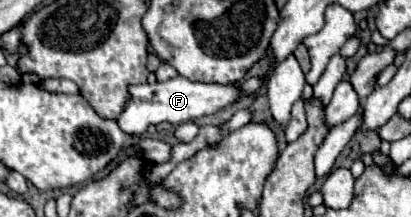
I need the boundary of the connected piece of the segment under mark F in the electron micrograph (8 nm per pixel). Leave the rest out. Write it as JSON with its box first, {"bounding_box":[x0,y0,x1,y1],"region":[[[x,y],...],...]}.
{"bounding_box":[120,76,242,134],"region":[[[176,76],[168,82],[130,86],[130,96],[132,98],[128,106],[120,114],[120,130],[124,130],[126,134],[144,134],[148,124],[160,124],[160,122],[182,124],[182,122],[192,122],[200,116],[216,114],[226,106],[234,104],[242,96],[242,90],[236,84],[204,84]]]}

